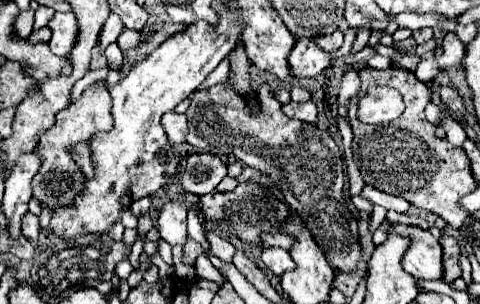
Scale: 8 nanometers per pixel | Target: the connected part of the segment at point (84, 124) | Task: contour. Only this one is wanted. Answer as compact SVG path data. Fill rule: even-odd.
M104 80L90 84L78 100L74 100L66 110L62 110L56 116L56 124L40 136L38 154L44 158L44 162L32 180L32 190L34 190L34 196L42 202L42 206L54 208L58 204L70 204L72 198L80 192L80 188L84 186L84 174L80 166L74 162L70 154L70 146L78 142L88 142L100 130L102 132L112 130L110 92Z

